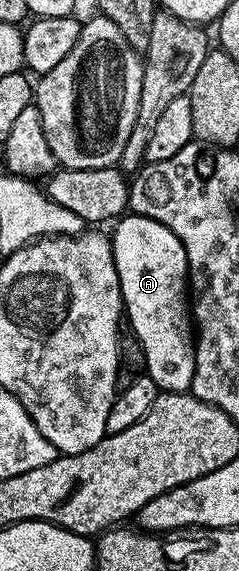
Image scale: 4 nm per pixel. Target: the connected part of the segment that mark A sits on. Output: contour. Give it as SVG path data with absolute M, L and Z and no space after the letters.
M125 214L112 225L113 262L119 276L121 303L132 335L141 343L145 355L145 372L161 392L189 392L195 378L195 325L191 319L191 304L187 299L189 263L183 242L167 226L146 216Z

